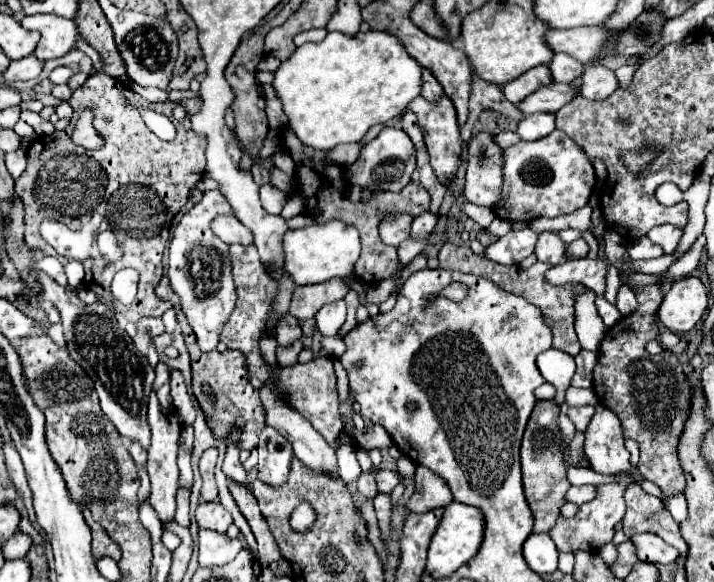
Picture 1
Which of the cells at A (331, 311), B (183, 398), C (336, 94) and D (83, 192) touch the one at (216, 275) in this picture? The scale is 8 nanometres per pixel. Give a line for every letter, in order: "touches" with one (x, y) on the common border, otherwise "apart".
A: apart
B: apart
C: apart
D: touches (169, 237)

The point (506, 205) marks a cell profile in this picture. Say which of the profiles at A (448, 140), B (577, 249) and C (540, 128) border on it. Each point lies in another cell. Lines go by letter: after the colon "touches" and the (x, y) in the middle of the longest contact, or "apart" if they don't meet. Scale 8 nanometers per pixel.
A: apart
B: apart
C: touches (539, 138)

